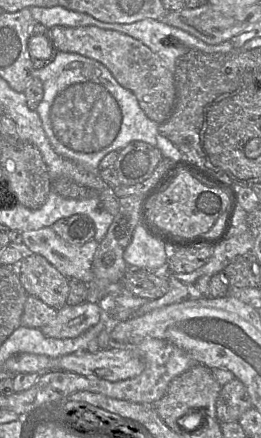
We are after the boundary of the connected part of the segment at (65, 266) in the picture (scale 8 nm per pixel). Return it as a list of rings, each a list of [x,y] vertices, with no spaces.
[[[45,227],[39,230],[28,230],[22,232],[23,243],[26,246],[26,253],[36,253],[43,256],[51,263],[60,273],[68,279],[77,279],[84,282],[89,288],[89,300],[100,303],[109,293],[121,293],[122,284],[110,283],[107,280],[97,279],[92,270],[92,262],[99,248],[96,240],[92,239],[87,243],[76,246],[65,242],[60,238],[52,227]]]

